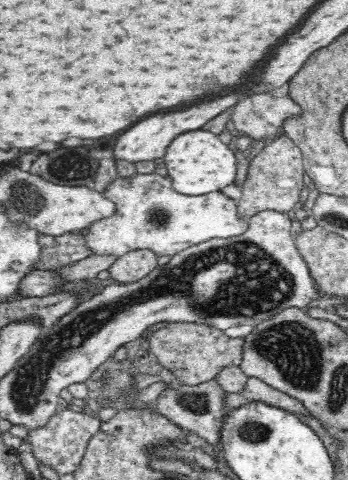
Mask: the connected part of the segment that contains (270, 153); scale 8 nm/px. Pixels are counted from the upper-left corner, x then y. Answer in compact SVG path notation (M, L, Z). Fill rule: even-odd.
M287 134L277 136L254 155L248 167L240 198L236 201L237 216L249 220L257 213L267 210L286 213L297 205L305 187L302 151Z

